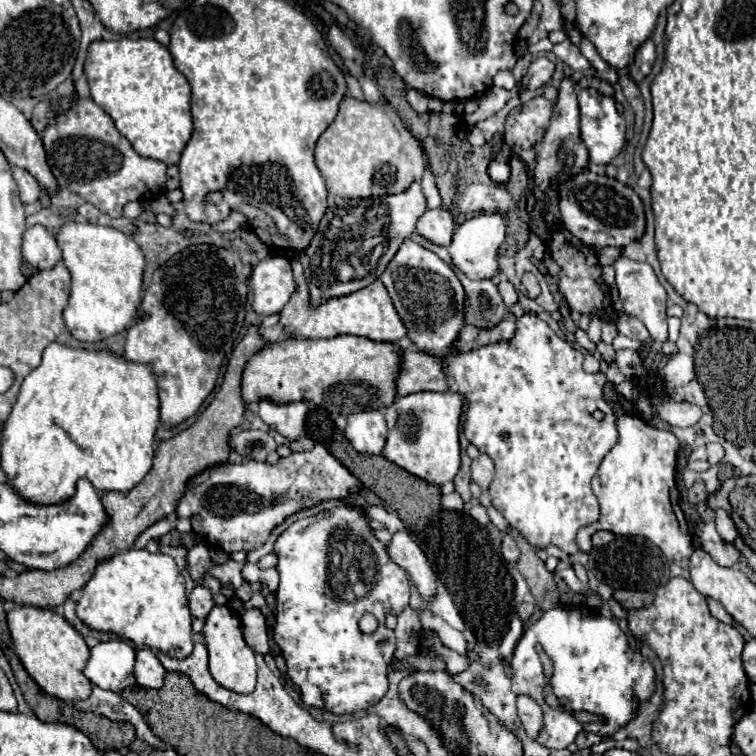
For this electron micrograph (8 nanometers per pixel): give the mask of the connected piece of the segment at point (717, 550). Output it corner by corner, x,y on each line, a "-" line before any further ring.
696,539
696,545
702,545
702,547
712,555
712,559
714,559
718,565
732,567
732,565
736,565
738,561
742,561
742,551
740,551
736,545
732,545
732,543
724,543
724,541
720,541
720,543
712,543
712,541
700,543
700,539

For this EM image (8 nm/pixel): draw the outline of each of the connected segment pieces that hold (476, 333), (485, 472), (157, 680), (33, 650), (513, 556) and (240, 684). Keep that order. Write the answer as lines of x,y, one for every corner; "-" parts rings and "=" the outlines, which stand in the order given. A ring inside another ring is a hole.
512,315
504,317
498,325
492,325
492,327
466,325
460,331
454,349
456,351
470,351
470,349
476,349
476,347
482,347
488,343
498,343
498,341
510,339
514,335
514,329
516,329
516,323
514,323
=
480,455
472,461
472,479
482,487
488,489
494,479
494,463
488,455
=
140,649
136,653
134,675
136,675
138,685
148,687
148,689
160,689
162,683
164,683
166,669
162,667
162,663
158,661
158,657
150,649
=
22,605
8,613
8,627
12,633
16,655
20,657
28,675
52,697
62,701
82,701
92,693
92,683
84,677
84,667
90,659
90,649
84,637
52,609
38,609
=
504,535
504,539
502,539
502,557
512,563
518,559
518,547
510,535
=
216,605
204,623
204,637
210,655
210,673
222,687
236,693
252,693
256,687
256,661
254,651
244,643
240,617
230,607

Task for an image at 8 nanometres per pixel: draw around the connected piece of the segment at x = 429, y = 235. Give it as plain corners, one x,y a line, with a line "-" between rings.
428,209
420,219
416,231
436,245
450,245
454,235
454,219
448,209

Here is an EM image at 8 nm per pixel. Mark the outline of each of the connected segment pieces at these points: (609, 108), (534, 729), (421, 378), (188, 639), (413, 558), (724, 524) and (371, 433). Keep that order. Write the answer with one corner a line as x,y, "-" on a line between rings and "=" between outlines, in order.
580,89
578,101
580,101
580,131
582,131
582,141
586,143
590,153
590,163
608,165
614,159
614,155
618,155
620,149
624,147
626,123
616,111
616,103
612,97
604,97
594,89
=
518,695
518,717
520,717
528,737
536,739
536,735
540,733
540,727
542,727
542,709
540,709
540,705
528,695
=
406,351
400,357
400,373
396,379
396,397
418,391
446,391
444,369
440,359
420,351
=
128,549
100,561
90,581
82,587
76,615
94,631
114,633
134,641
136,645
168,653
174,659
188,657
194,647
190,627
192,615
186,601
184,577
174,559
164,553
=
396,531
392,535
392,541
386,545
386,551
390,559
410,575
418,593
422,593
424,597
432,597
436,593
434,571
428,565
424,551
412,541
406,531
=
724,509
716,511
716,531
724,541
734,541
738,537
736,525
734,525
732,517
=
368,409
360,413
348,415
348,425
344,429
346,439
350,445
360,453
378,455
386,443
386,421
382,411

